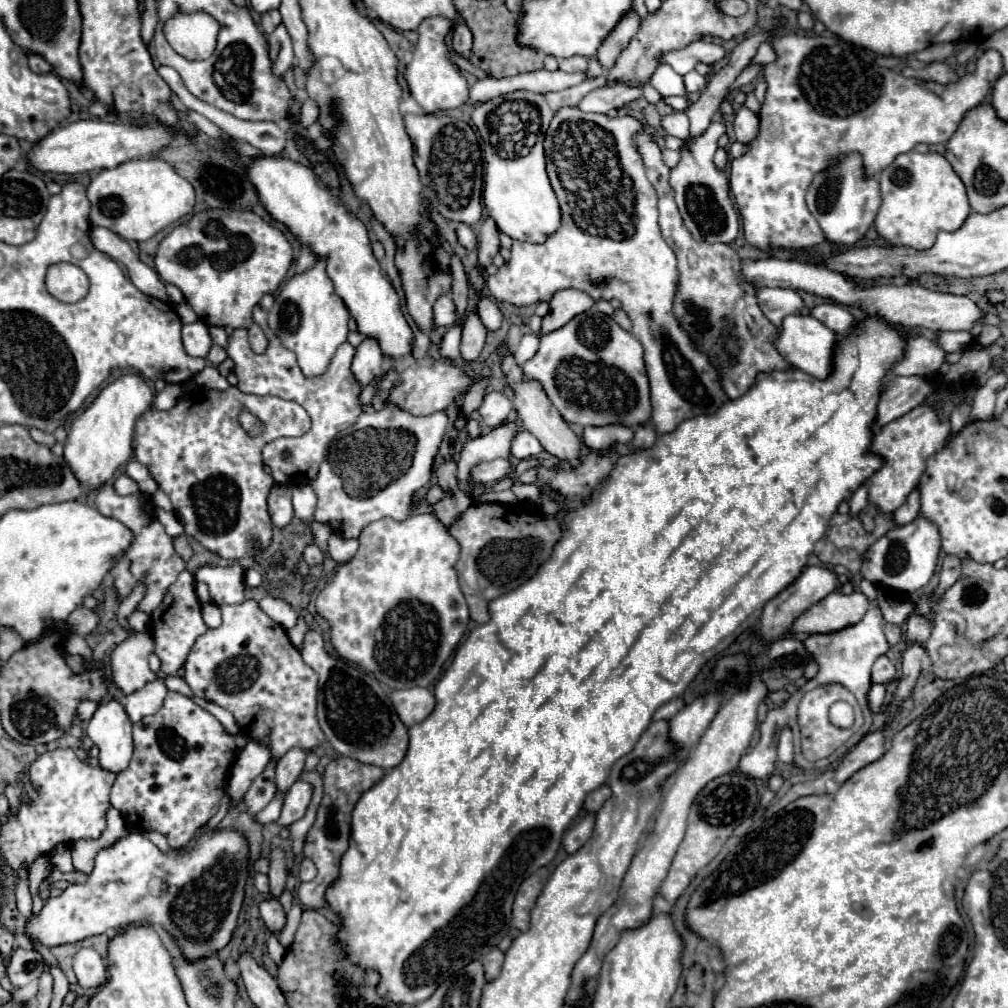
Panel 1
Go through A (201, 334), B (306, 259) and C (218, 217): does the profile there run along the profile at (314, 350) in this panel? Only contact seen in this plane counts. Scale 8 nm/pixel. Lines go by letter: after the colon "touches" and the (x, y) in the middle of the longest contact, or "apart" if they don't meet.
A: apart
B: touches (306, 271)
C: touches (281, 285)

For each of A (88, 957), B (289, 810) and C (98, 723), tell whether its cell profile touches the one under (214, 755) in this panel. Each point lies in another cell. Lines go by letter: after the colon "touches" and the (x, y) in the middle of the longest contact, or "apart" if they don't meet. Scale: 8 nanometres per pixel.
A: apart
B: apart
C: touches (132, 751)

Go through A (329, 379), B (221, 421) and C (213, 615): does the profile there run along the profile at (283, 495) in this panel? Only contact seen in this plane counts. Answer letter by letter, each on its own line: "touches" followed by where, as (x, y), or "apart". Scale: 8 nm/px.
A: touches (282, 483)
B: touches (267, 505)
C: apart

